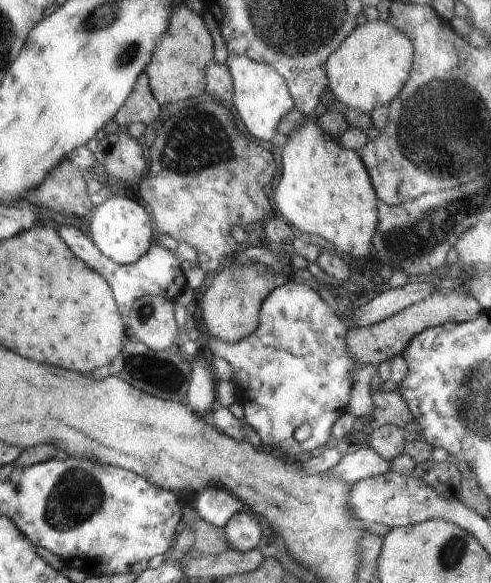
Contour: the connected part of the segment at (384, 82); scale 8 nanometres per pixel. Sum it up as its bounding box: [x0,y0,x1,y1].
[326,18,414,115]

